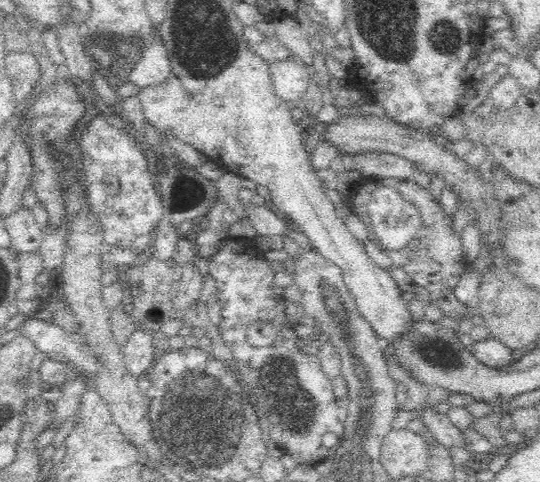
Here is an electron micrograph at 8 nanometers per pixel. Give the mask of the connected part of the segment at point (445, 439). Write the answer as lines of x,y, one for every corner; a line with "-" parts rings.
434,407
429,408
429,410
422,416
424,425
426,428
430,429
436,438
436,441
440,443
445,449
460,448
467,450
466,445
469,444
467,438
462,431
460,431
448,418
447,416
442,416
435,414

